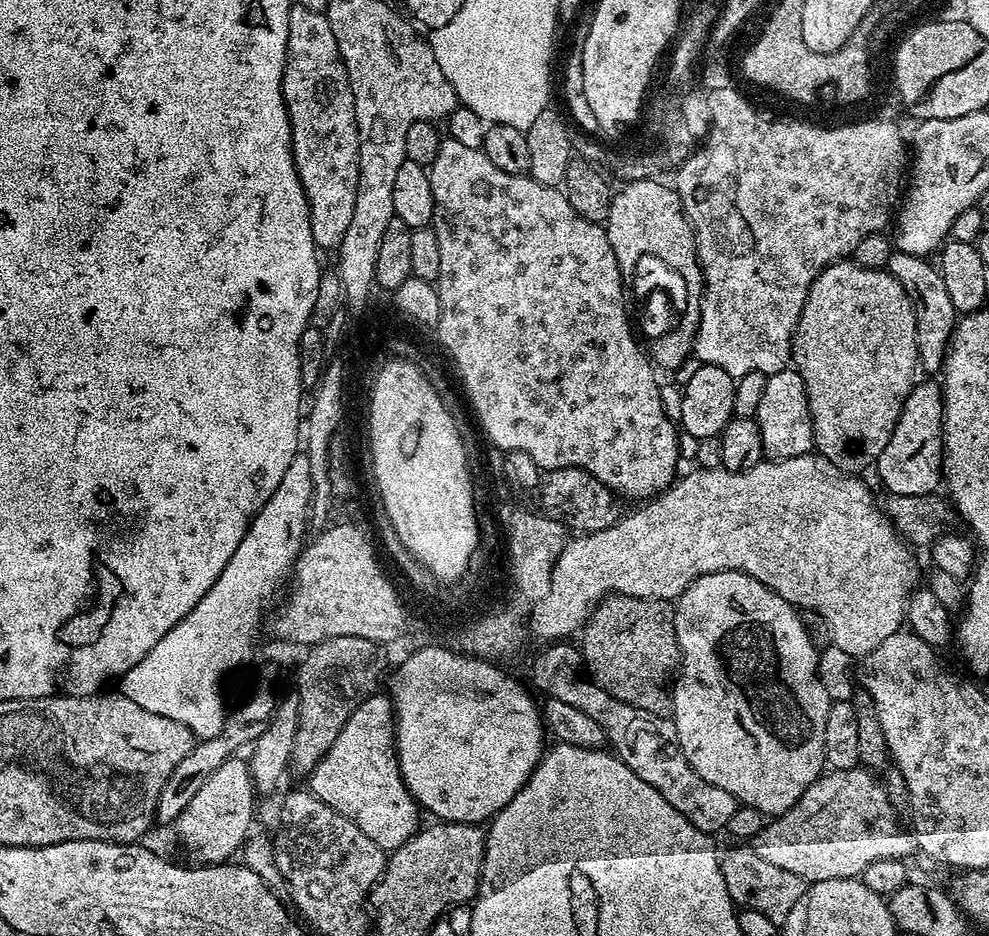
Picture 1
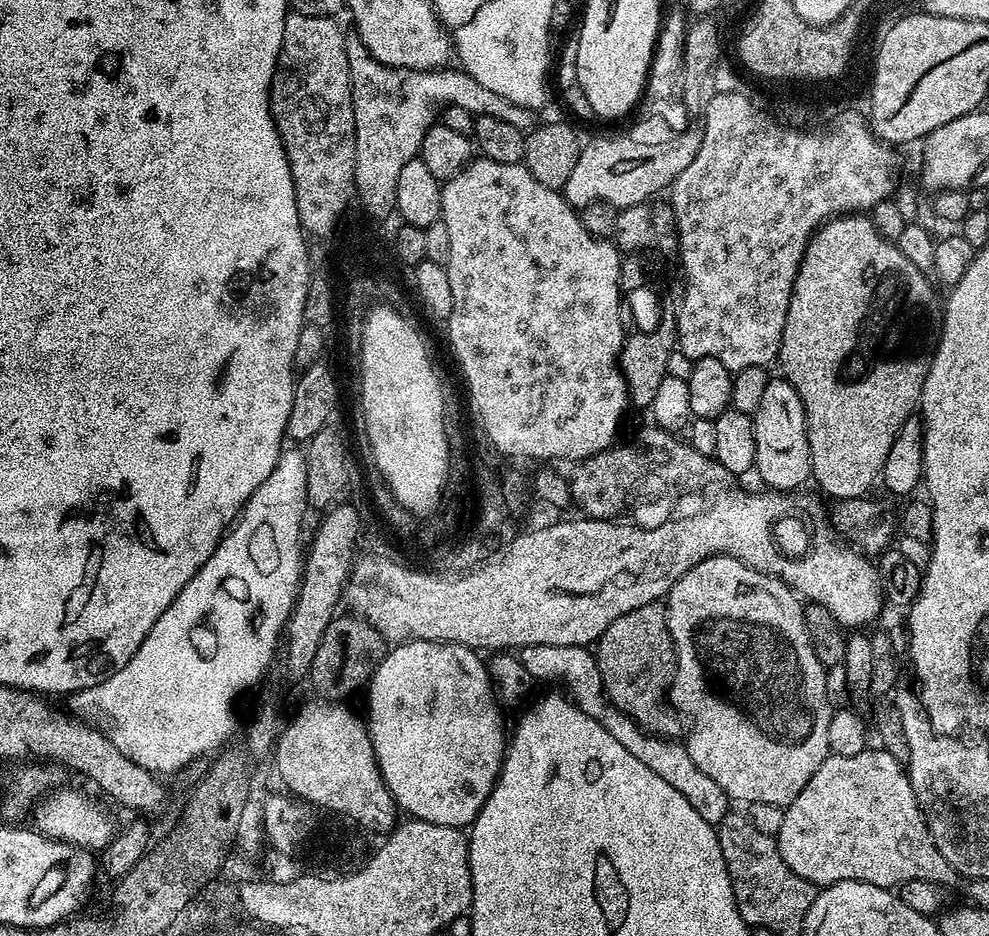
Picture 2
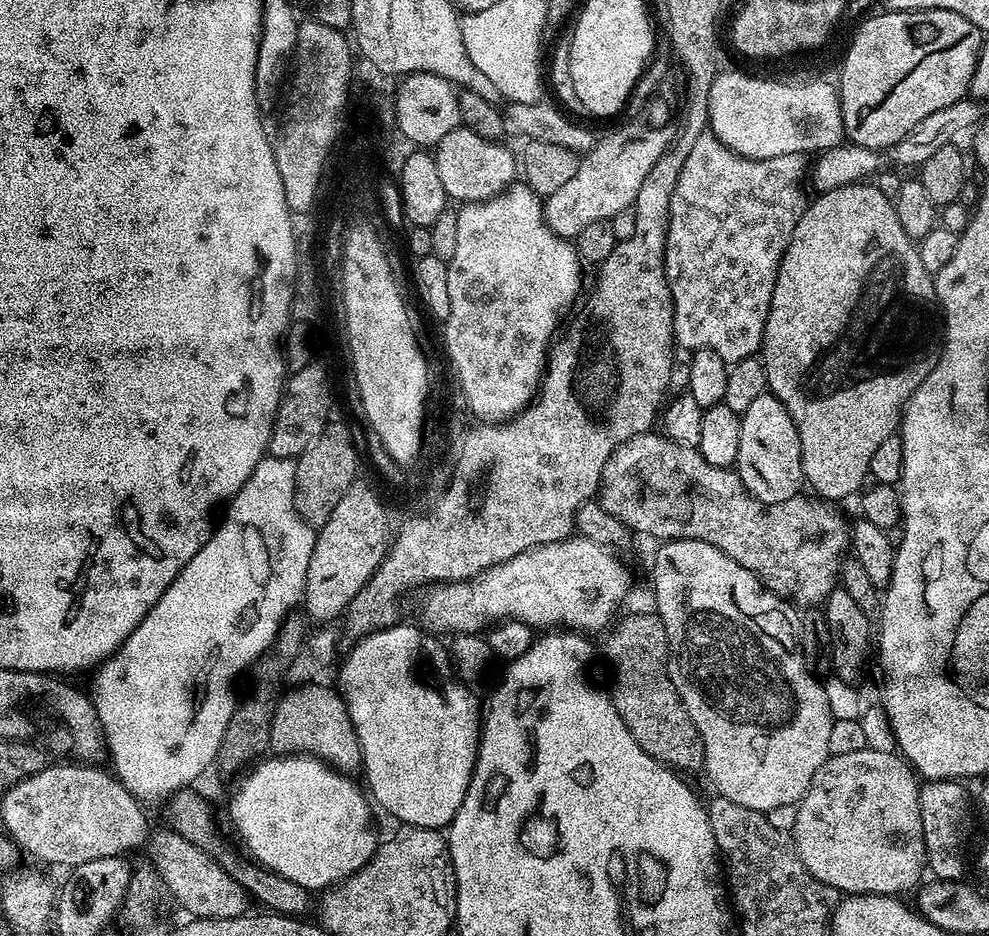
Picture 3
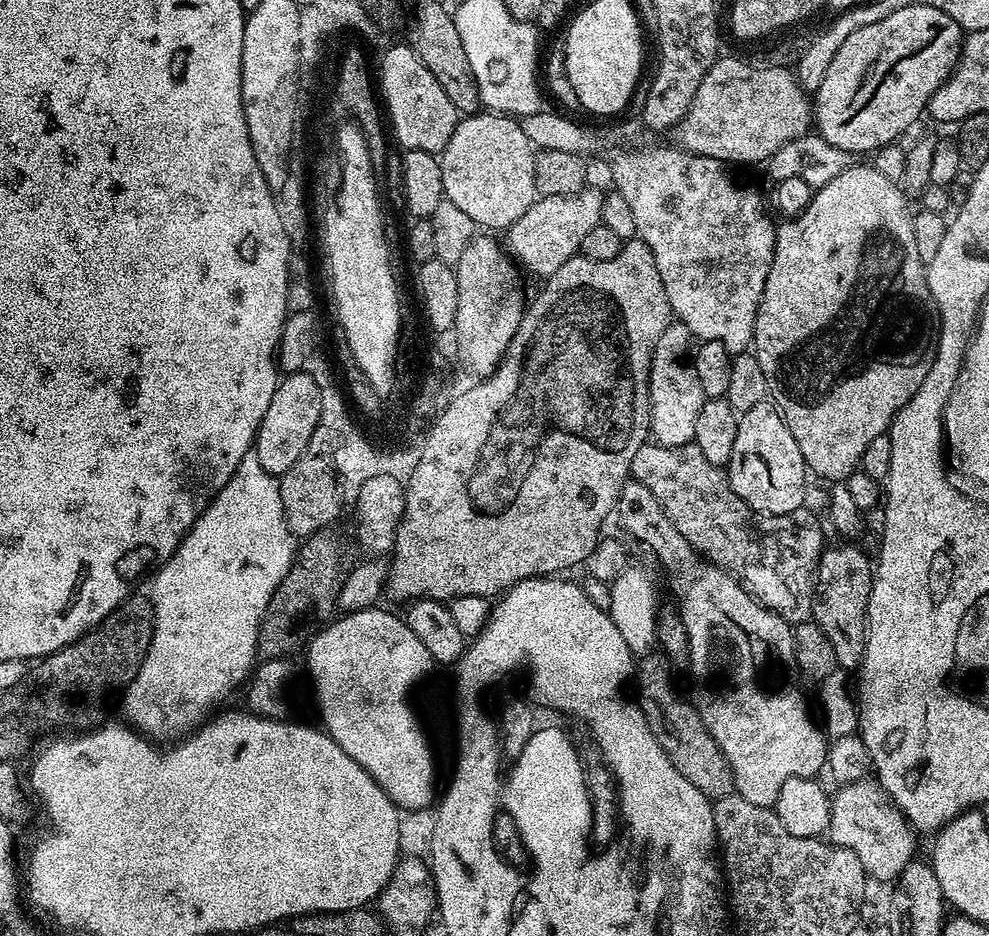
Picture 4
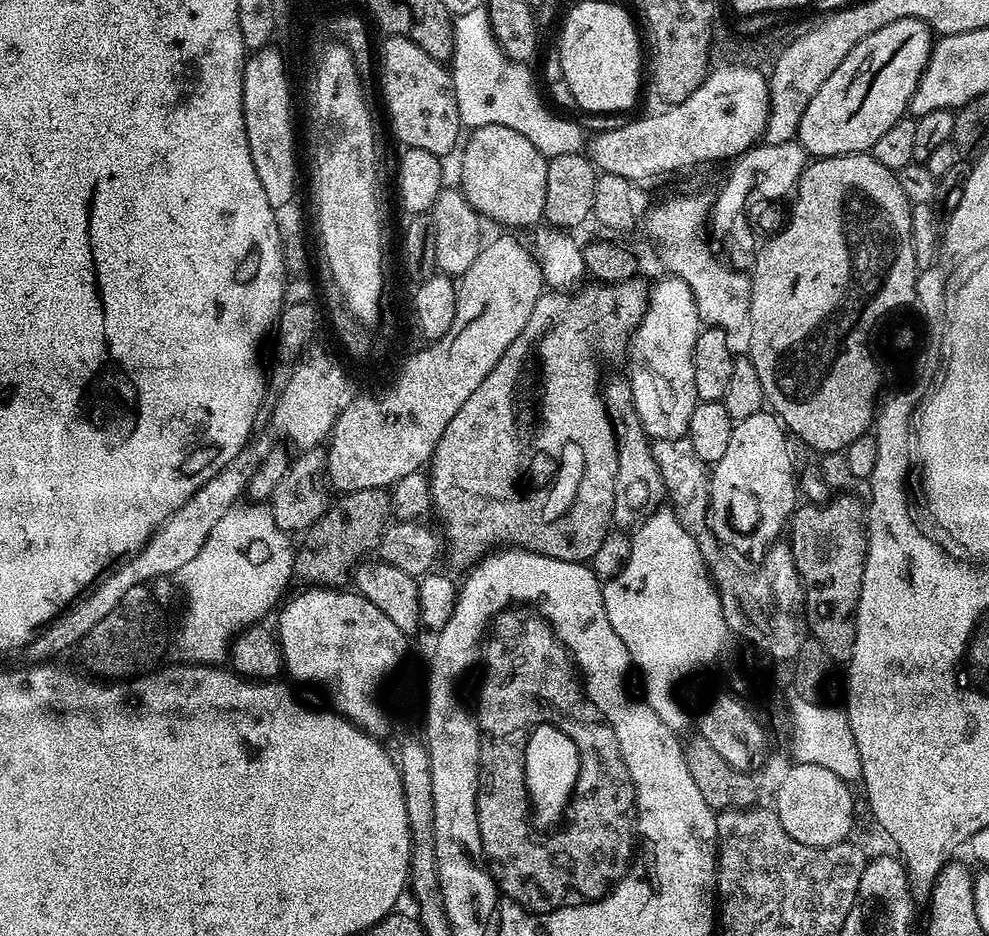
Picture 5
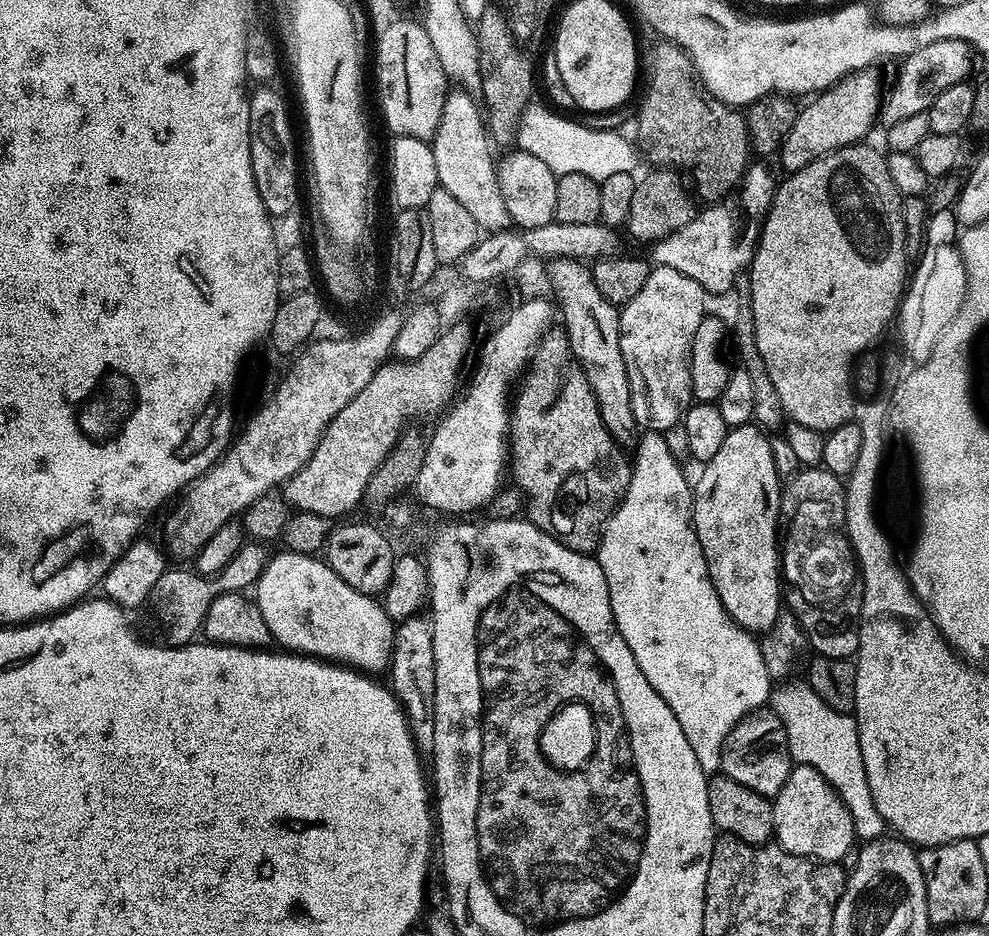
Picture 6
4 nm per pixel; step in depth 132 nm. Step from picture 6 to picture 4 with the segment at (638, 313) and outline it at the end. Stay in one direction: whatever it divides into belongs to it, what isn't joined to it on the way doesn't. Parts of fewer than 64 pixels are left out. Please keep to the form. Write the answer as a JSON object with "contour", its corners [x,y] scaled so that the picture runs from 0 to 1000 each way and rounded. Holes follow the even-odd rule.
{"contour":[[[676,345],[669,361],[665,361],[665,370],[661,374],[659,390],[655,396],[657,466],[662,473],[674,479],[701,473],[706,438],[710,438],[714,426],[710,412],[706,412],[706,400],[700,394],[696,381],[696,363],[698,364],[698,356],[692,346]]]}

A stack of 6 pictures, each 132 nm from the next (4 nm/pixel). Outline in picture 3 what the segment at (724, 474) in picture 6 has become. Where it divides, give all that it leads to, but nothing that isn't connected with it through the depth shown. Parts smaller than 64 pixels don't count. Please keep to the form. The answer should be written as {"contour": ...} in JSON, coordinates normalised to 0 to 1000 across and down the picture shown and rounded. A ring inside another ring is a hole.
{"contour":[[[775,418],[766,421],[766,426],[748,441],[750,469],[746,472],[746,489],[742,497],[754,524],[771,538],[795,536],[810,525],[814,516],[809,488],[807,459],[791,429]]]}

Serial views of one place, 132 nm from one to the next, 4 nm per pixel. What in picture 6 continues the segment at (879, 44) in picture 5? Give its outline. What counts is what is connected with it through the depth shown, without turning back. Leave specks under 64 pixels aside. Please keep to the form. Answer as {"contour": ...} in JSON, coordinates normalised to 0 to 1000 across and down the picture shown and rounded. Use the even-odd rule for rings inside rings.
{"contour":[[[879,71],[857,78],[846,90],[818,106],[816,108],[818,111],[806,119],[803,135],[790,154],[787,163],[794,185],[800,186],[811,182],[811,177],[815,177],[820,171],[826,171],[836,162],[871,153],[877,146],[874,144],[881,139],[882,131],[884,134],[887,131],[892,110],[890,81],[886,75],[885,72]]]}

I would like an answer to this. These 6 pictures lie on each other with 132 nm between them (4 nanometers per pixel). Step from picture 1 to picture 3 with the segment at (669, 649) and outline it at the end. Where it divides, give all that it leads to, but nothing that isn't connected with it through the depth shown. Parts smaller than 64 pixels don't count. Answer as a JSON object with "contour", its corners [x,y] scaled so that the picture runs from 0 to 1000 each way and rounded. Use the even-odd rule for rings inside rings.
{"contour":[[[662,653],[643,654],[635,658],[627,668],[614,676],[615,685],[611,688],[611,701],[615,704],[615,714],[619,717],[619,735],[617,743],[629,771],[633,771],[633,780],[641,787],[641,793],[657,806],[667,816],[673,816],[685,826],[707,826],[712,818],[712,798],[706,776],[698,767],[686,737],[681,737],[679,722],[675,719],[677,698],[675,683],[673,682],[673,669],[669,669],[666,658]]]}

